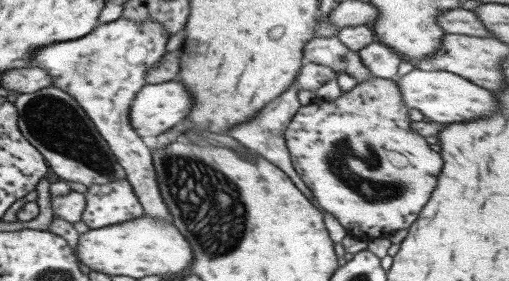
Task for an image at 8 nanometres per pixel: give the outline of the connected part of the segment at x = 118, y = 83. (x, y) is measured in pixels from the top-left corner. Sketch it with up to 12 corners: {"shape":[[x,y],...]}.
{"shape":[[118,18],[32,61],[75,99],[144,213],[169,223],[130,107],[170,33]]}

